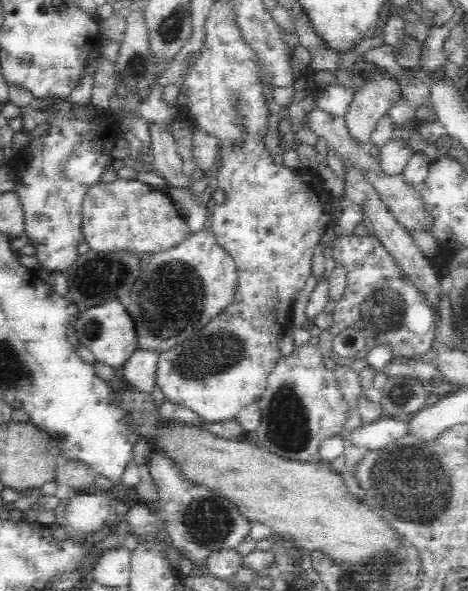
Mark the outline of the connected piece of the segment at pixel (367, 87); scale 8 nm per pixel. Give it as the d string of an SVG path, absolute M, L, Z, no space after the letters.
M368 65L365 68L365 77L362 74L359 74L359 78L363 80L363 82L359 83L359 88L354 90L353 100L349 102L349 106L347 106L347 112L344 114L344 119L349 131L349 134L356 140L356 143L361 143L361 145L368 146L370 140L369 136L373 130L375 130L375 126L381 118L385 117L385 112L391 108L391 104L395 104L395 100L399 100L399 85L397 85L397 81L394 79L394 76L391 72L388 71L387 68L385 70L381 70L381 67L376 65Z

